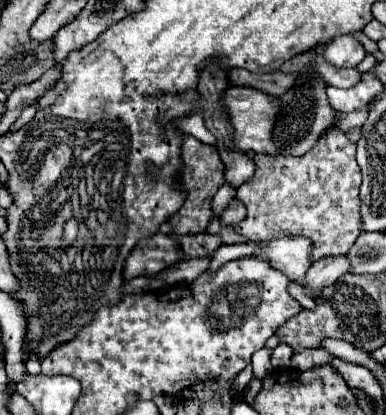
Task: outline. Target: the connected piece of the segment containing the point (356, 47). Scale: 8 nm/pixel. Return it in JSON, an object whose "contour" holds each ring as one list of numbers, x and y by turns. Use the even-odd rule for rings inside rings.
{"contour":[[340,36,334,42,330,42,324,50,324,58,336,68,358,66,364,60,364,56,364,46,352,36]]}

